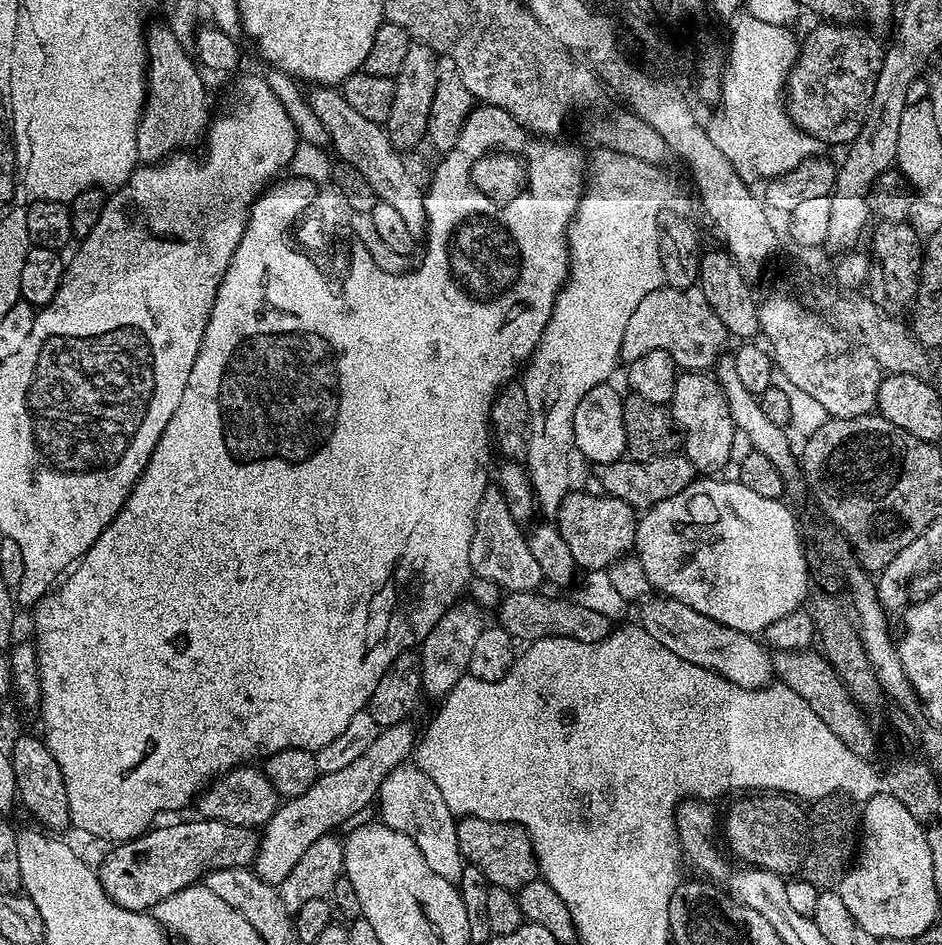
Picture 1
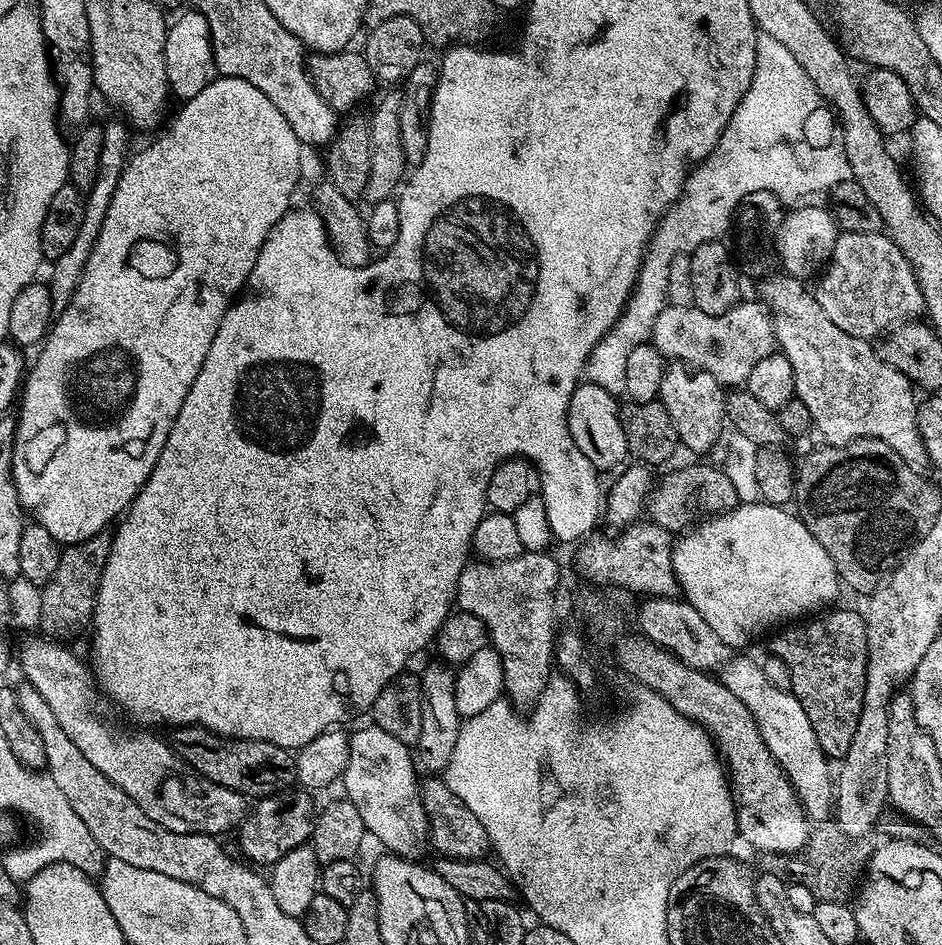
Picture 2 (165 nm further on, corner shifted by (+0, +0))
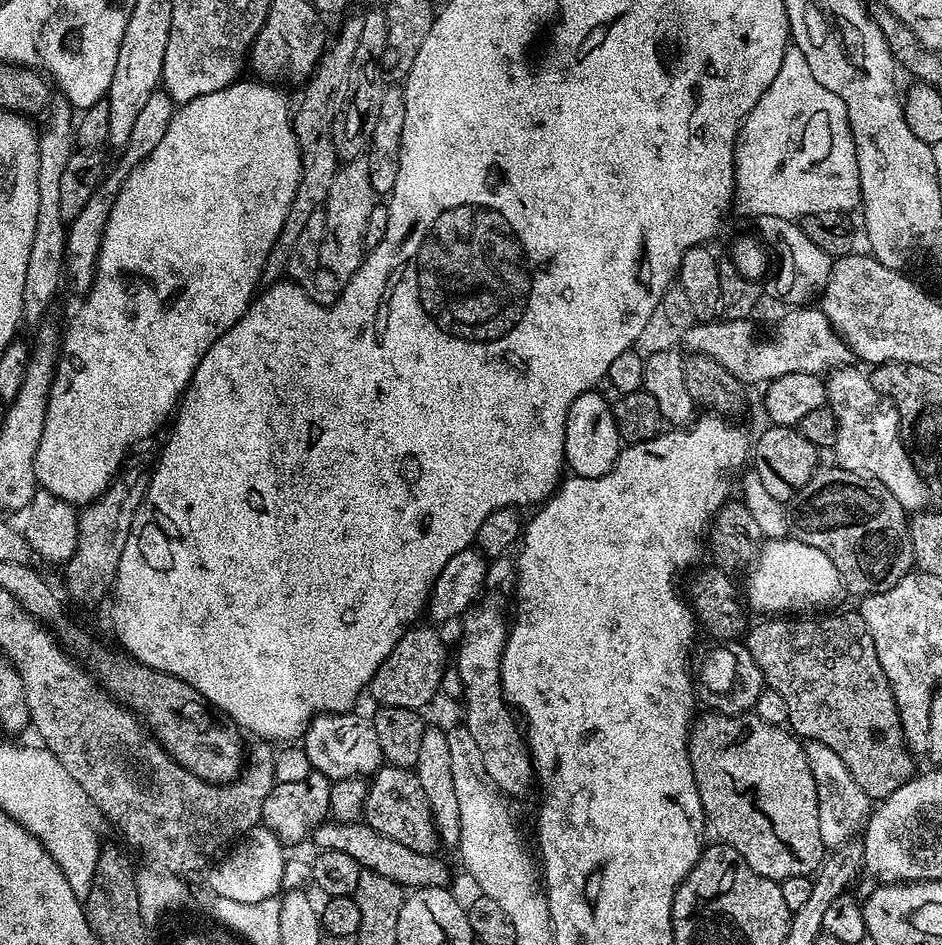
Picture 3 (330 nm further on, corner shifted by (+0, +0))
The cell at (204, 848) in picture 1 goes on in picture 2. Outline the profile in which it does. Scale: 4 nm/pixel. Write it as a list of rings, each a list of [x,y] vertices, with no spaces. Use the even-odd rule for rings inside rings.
[[[285,790],[275,792],[269,796],[261,796],[251,805],[250,811],[238,825],[240,832],[240,852],[249,865],[271,866],[290,854],[298,846],[308,844],[312,838],[312,823],[316,820],[317,805],[312,805],[312,800],[307,791]]]

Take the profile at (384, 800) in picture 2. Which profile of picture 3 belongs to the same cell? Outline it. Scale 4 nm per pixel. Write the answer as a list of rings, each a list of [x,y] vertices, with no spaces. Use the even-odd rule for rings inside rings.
[[[352,710],[339,714],[321,714],[309,724],[308,731],[302,737],[302,747],[310,766],[331,781],[349,776],[371,777],[384,760],[371,719],[367,715],[356,714]]]

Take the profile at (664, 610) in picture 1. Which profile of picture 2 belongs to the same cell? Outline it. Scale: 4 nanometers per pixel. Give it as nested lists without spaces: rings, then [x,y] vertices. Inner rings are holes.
[[[744,654],[720,665],[718,678],[746,706],[746,710],[754,714],[754,722],[760,728],[762,742],[766,742],[770,754],[787,774],[796,790],[796,799],[804,808],[805,816],[812,822],[827,821],[824,819],[827,816],[829,819],[834,812],[834,772],[833,769],[832,772],[828,769],[829,757],[824,755],[818,742],[818,734],[814,734],[814,726],[810,718],[806,718],[806,710],[802,710],[802,702],[798,702],[791,691],[778,690],[778,686],[774,686],[766,679],[766,674],[762,674],[759,663],[755,659],[747,660]]]

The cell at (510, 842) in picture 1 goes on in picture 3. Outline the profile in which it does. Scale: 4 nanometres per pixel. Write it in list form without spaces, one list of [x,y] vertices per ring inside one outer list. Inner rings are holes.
[[[391,766],[377,768],[368,786],[362,820],[378,834],[392,838],[394,842],[400,842],[402,846],[416,850],[418,854],[433,854],[441,847],[430,802],[426,802],[426,790],[422,790],[422,782],[418,782],[413,769]]]

